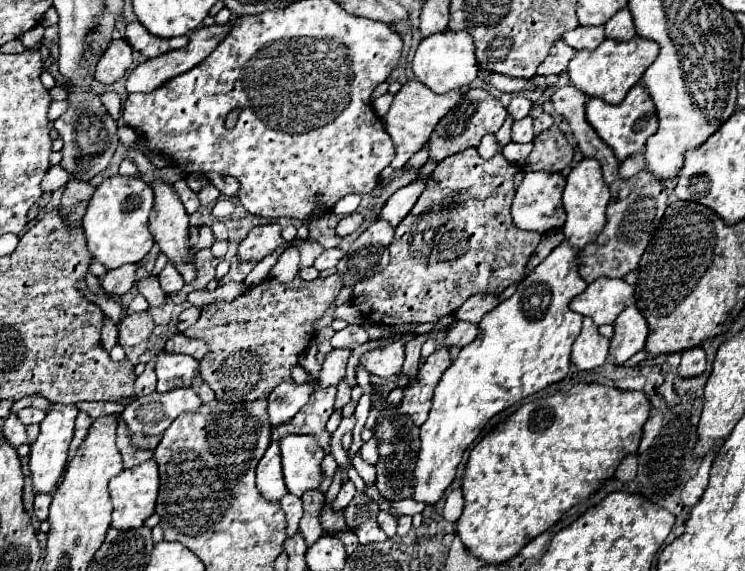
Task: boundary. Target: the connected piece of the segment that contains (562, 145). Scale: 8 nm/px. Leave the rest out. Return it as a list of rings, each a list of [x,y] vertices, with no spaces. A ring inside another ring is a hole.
[[[547,129],[533,139],[533,151],[523,163],[525,171],[561,173],[573,161],[573,145],[561,129]]]

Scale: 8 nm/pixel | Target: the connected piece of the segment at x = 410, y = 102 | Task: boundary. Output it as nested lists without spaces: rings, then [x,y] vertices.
[[[409,81],[409,83],[405,83],[401,87],[401,91],[395,95],[395,99],[391,103],[389,113],[383,117],[385,131],[389,133],[389,137],[395,143],[395,149],[397,149],[397,155],[395,155],[395,159],[391,163],[393,169],[403,169],[405,163],[417,151],[423,149],[423,145],[429,141],[435,125],[459,103],[459,99],[461,99],[461,91],[459,89],[443,93],[443,95],[437,95],[427,85],[423,85],[419,81]]]

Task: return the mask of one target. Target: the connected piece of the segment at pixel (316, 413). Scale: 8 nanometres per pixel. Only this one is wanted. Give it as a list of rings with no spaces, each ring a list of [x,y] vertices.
[[[317,387],[311,399],[307,401],[305,407],[291,419],[273,429],[273,439],[291,435],[291,433],[301,433],[301,435],[313,435],[325,449],[329,447],[329,433],[325,431],[325,423],[329,415],[335,411],[335,393],[337,387]]]

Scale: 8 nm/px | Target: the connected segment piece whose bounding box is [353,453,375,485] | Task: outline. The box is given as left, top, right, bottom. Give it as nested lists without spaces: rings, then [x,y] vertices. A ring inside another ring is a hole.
[[[357,453],[357,455],[355,455],[355,459],[353,459],[353,467],[357,469],[359,477],[361,477],[367,485],[375,481],[375,467],[373,467],[373,465],[367,465],[367,463],[361,459],[361,455],[359,455],[359,453]]]

